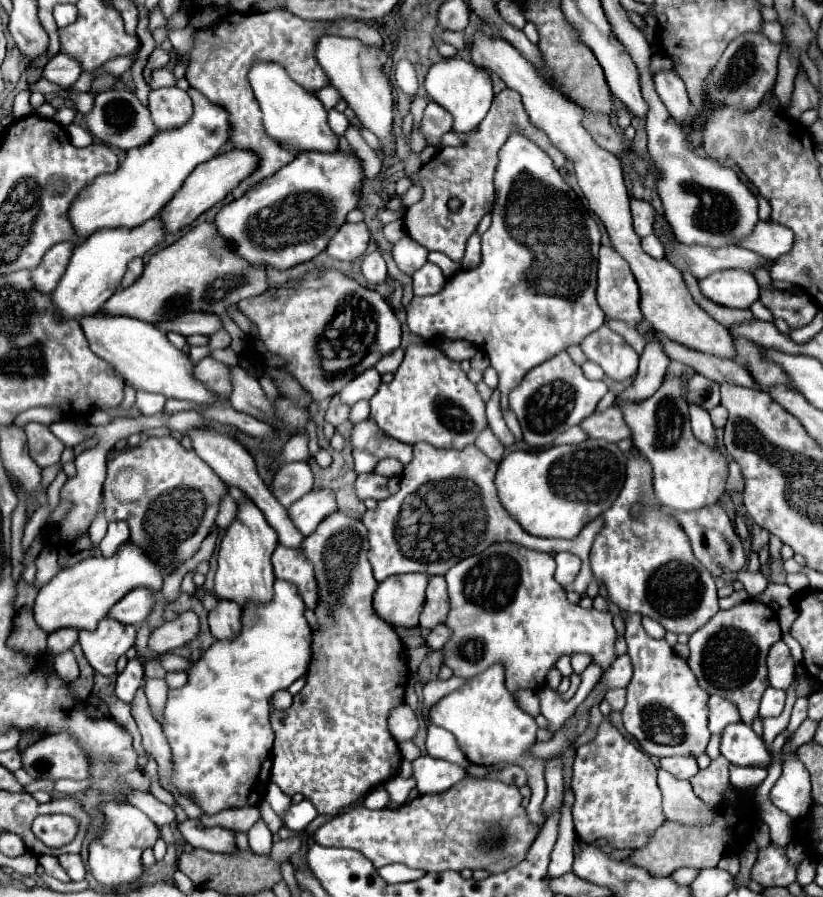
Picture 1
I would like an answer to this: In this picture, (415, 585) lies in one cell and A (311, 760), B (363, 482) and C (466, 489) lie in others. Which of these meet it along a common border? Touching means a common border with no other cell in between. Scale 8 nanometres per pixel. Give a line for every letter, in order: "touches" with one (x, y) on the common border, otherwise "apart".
A: touches (377, 614)
B: apart
C: touches (405, 573)

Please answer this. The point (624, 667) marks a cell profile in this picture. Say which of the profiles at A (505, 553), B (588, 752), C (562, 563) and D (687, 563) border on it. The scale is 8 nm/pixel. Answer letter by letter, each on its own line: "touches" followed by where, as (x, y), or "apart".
A: touches (609, 664)
B: apart
C: apart
D: apart

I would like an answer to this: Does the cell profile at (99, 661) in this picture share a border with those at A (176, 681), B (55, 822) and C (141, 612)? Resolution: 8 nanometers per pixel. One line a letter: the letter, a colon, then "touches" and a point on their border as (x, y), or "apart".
A: apart
B: apart
C: touches (121, 622)

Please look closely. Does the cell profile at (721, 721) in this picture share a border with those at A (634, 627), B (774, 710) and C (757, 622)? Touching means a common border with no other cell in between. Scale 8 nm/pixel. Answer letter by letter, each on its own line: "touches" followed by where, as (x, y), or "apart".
A: touches (709, 715)
B: apart
C: touches (729, 701)

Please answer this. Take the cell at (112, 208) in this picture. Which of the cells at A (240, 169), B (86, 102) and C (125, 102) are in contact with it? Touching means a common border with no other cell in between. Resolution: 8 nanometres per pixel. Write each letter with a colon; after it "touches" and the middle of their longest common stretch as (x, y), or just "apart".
A: touches (183, 182)
B: apart
C: touches (145, 144)

